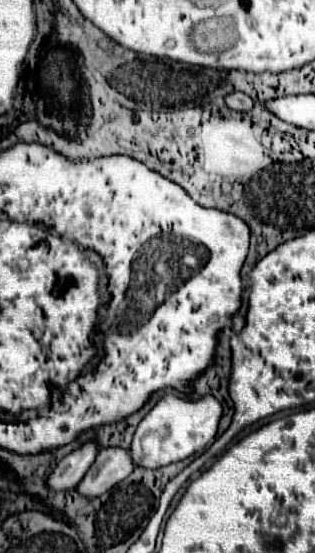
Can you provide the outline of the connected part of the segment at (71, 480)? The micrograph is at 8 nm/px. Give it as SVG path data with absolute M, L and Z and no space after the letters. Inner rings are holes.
M88 441L82 447L78 447L72 453L68 453L56 465L52 475L48 477L48 485L52 489L56 489L56 491L76 487L82 481L82 477L86 475L88 467L94 463L98 451L100 451L100 445L96 441Z

